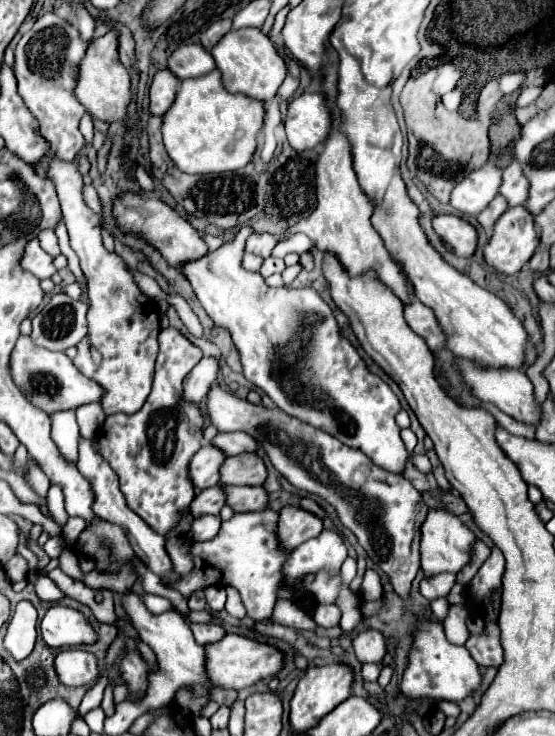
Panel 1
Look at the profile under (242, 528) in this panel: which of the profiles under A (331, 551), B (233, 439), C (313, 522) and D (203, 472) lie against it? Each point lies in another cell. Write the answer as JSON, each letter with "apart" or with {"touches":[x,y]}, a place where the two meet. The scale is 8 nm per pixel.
{"A":{"touches":[283,569]},"B":"apart","C":{"touches":[277,535]},"D":"apart"}

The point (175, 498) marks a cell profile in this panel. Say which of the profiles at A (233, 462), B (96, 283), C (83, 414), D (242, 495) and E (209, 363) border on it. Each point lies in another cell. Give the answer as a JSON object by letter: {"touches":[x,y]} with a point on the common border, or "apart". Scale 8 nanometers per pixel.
{"A":"apart","B":{"touches":[152,383]},"C":{"touches":[101,426]},"D":"apart","E":{"touches":[183,382]}}

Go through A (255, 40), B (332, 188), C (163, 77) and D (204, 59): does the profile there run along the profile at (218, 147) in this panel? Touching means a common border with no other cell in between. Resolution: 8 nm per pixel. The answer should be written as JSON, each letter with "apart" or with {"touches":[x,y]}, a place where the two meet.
{"A":{"touches":[237,92]},"B":"apart","C":{"touches":[173,100]},"D":{"touches":[199,76]}}

